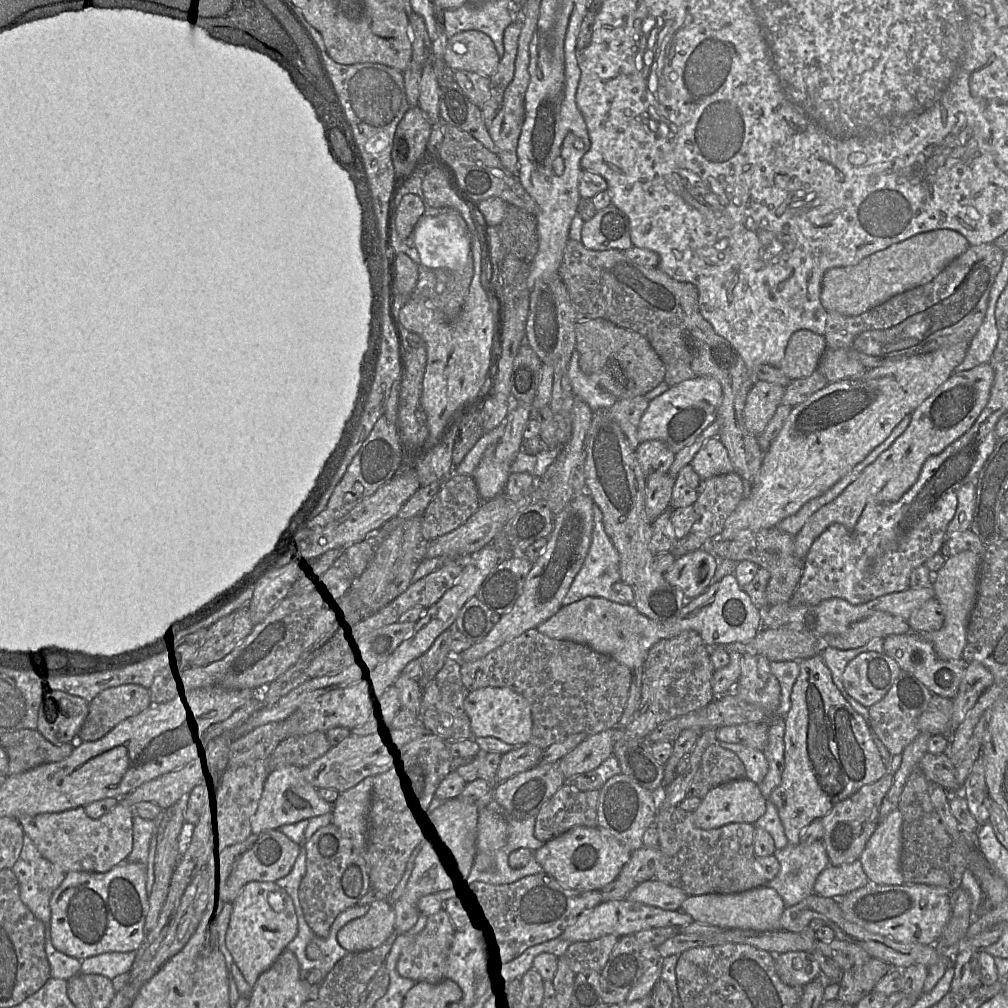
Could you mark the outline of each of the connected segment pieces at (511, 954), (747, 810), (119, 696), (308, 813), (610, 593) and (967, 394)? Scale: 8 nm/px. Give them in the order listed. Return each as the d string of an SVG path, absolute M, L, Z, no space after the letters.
M540 873L514 883L476 881L468 890L477 919L477 946L486 965L498 966L518 958L526 949L559 937L578 916L602 903L599 890L575 890Z
M744 778L710 790L702 798L697 810L693 812L693 821L696 827L703 830L716 829L731 823L755 824L764 815L765 811L766 801L760 792L759 786L748 778Z
M135 684L103 690L89 703L88 715L75 741L94 741L123 720L138 715L152 706L150 690Z
M284 766L269 772L266 778L256 811L250 820L251 833L276 830L284 825L332 813L332 808L332 804L320 799L317 789L304 779L302 768Z
M594 503L593 506L593 529L591 544L587 556L576 574L567 594L561 602L561 606L567 606L585 597L601 597L619 604L625 604L625 598L613 590L613 584L621 580L619 571L619 554L605 532L603 514L601 509Z
M989 362L970 370L952 373L947 381L913 411L910 424L891 446L868 465L837 498L810 516L794 536L795 556L804 562L813 542L832 524L842 524L853 529L867 503L898 501L917 481L927 458L941 453L972 427L989 401L993 381L994 370Z

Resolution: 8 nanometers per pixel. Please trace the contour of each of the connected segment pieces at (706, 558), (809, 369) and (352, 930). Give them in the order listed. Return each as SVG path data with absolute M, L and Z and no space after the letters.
M699 549L676 558L672 567L663 574L665 580L693 600L710 585L720 558Z
M808 329L797 330L791 335L777 368L791 381L809 377L818 368L826 348L824 335Z
M372 901L362 917L345 924L337 934L337 941L348 952L369 950L392 938L395 915L390 901Z

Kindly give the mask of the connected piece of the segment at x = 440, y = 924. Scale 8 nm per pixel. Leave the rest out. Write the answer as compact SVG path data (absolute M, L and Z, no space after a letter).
M442 910L427 916L425 927L402 950L396 965L397 972L415 982L438 983L443 980L454 932Z

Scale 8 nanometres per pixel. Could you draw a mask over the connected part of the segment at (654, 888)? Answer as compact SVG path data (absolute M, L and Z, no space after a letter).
M656 878L638 884L626 899L663 910L681 910L688 895L680 888L668 885Z

